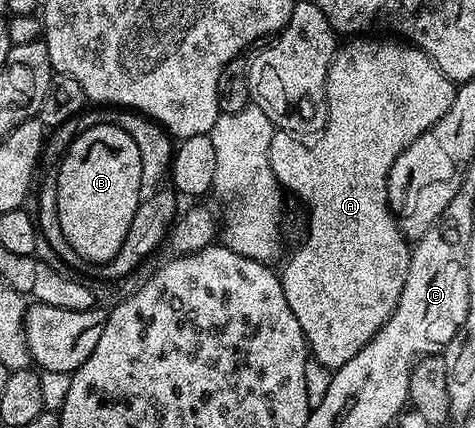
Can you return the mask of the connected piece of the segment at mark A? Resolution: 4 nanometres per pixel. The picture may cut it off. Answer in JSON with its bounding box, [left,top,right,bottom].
[269,38,456,369]

